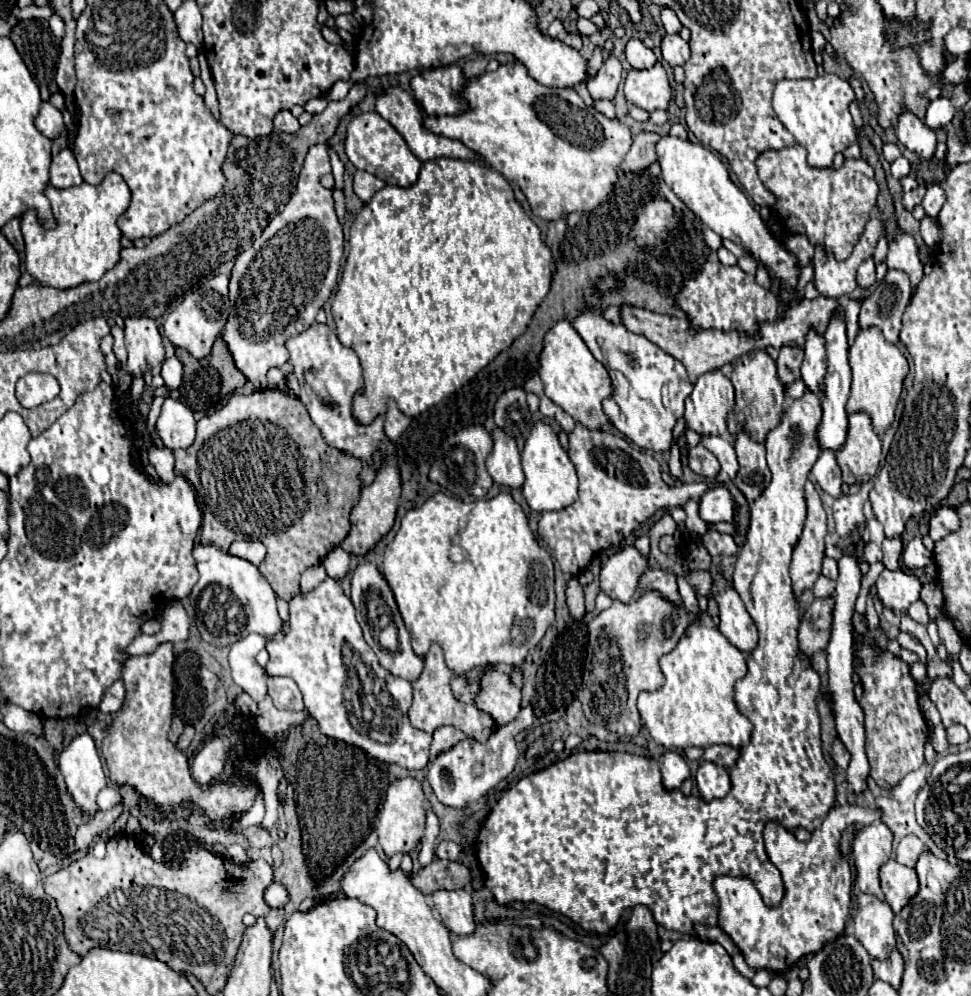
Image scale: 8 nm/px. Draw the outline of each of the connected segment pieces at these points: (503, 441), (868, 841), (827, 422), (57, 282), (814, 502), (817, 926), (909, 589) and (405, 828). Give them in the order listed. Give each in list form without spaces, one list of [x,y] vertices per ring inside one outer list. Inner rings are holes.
[[[500,428],[494,430],[492,438],[494,448],[486,460],[488,474],[502,488],[522,488],[524,472],[520,466],[520,452],[516,442],[506,432],[500,432]]]
[[[874,822],[858,832],[854,840],[854,866],[856,866],[856,888],[866,894],[874,894],[884,902],[880,890],[878,870],[890,860],[892,832],[886,824]]]
[[[844,308],[830,320],[828,332],[824,334],[828,344],[828,372],[824,376],[824,392],[822,392],[822,420],[816,430],[816,440],[820,450],[832,450],[838,452],[846,442],[846,430],[848,430],[848,414],[846,414],[846,402],[850,394],[850,364],[848,364],[848,340],[846,340],[846,324],[844,324]]]
[[[110,172],[96,186],[86,182],[64,190],[46,186],[46,196],[58,220],[56,228],[44,230],[32,210],[20,218],[26,242],[26,272],[32,274],[38,284],[54,288],[72,288],[86,280],[100,280],[120,262],[122,232],[116,222],[130,206],[128,184],[120,174]]]
[[[808,480],[804,484],[806,496],[806,522],[804,530],[794,546],[790,578],[794,596],[800,598],[804,590],[810,590],[820,576],[822,560],[824,560],[824,536],[826,536],[826,512],[822,508],[822,500],[816,492],[816,486]]]
[[[852,804],[832,808],[822,826],[812,832],[810,842],[796,840],[784,826],[772,822],[772,842],[766,844],[766,852],[784,880],[784,900],[776,908],[768,908],[762,902],[762,896],[748,878],[716,878],[714,888],[720,898],[718,926],[734,940],[748,966],[758,970],[770,968],[780,974],[802,956],[818,952],[828,940],[844,932],[850,918],[852,872],[838,850],[840,834],[854,822],[876,820],[878,816],[878,810],[866,810]]]
[[[882,570],[876,588],[882,604],[900,614],[920,598],[922,582],[918,576],[910,574],[910,570]]]
[[[400,778],[394,780],[388,788],[386,802],[382,806],[382,812],[378,816],[376,832],[378,832],[378,842],[384,850],[384,854],[390,858],[394,854],[410,854],[420,838],[424,836],[424,820],[426,820],[426,802],[424,802],[424,792],[420,788],[420,782],[416,778]]]

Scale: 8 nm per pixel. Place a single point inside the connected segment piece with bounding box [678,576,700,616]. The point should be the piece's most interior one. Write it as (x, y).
(686, 592)

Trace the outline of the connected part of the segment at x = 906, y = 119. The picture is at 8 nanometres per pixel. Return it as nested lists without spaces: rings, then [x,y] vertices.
[[[912,112],[900,114],[900,120],[896,124],[896,136],[910,152],[916,152],[920,158],[934,156],[938,138],[936,138],[934,130],[930,130],[916,116],[912,116]]]

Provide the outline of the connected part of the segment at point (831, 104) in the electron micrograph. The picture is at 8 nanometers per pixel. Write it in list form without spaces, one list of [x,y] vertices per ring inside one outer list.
[[[834,74],[814,80],[780,80],[774,88],[774,112],[794,140],[808,150],[808,164],[814,168],[830,168],[838,152],[856,142],[856,130],[848,104],[854,100],[850,84]]]

